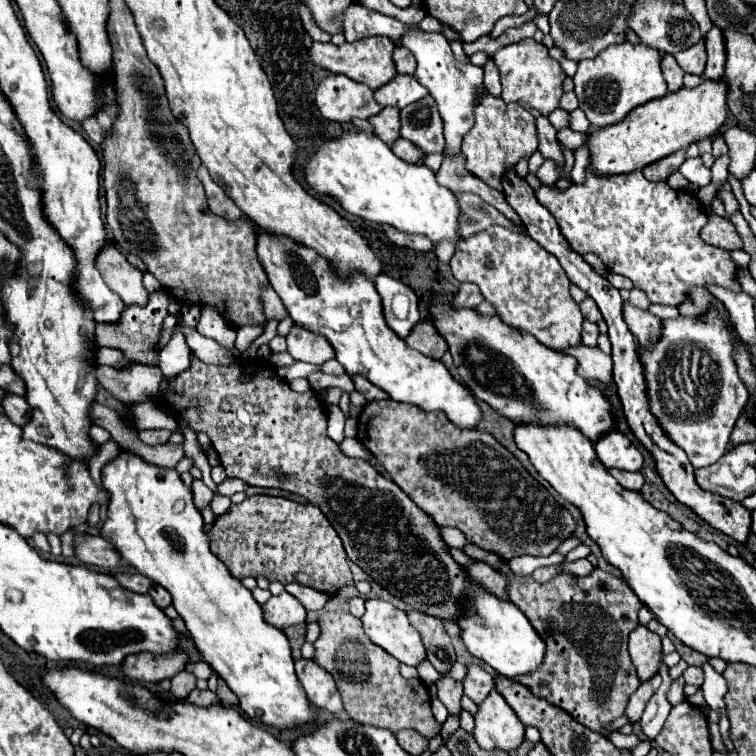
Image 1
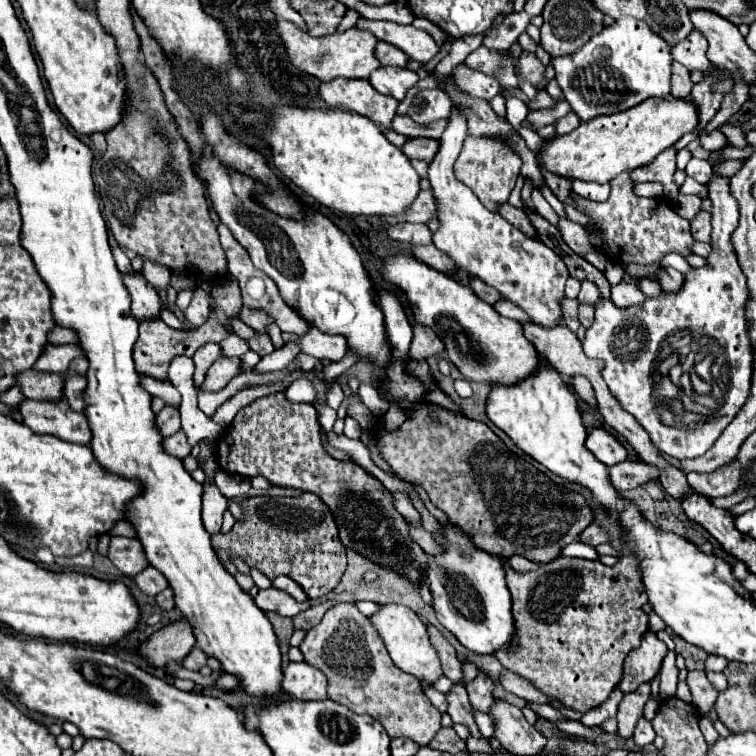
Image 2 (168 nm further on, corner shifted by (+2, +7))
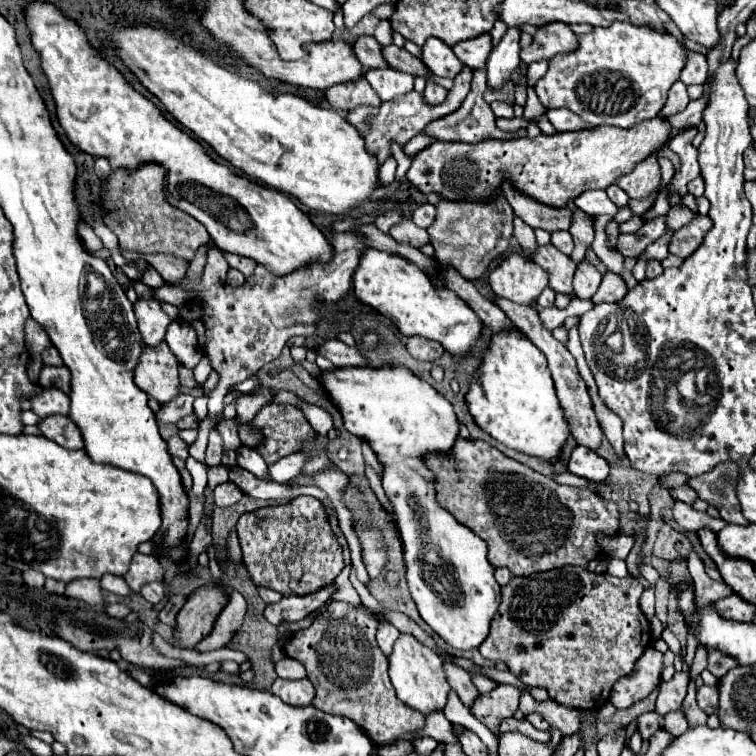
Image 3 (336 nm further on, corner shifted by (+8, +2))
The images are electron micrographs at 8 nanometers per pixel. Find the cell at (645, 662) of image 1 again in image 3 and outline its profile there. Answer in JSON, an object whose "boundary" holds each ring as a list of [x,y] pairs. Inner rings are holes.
{"boundary":[[[646,648],[636,660],[634,670],[622,676],[610,694],[610,702],[616,708],[628,708],[638,700],[644,700],[658,684],[662,672],[662,654],[654,648]]]}

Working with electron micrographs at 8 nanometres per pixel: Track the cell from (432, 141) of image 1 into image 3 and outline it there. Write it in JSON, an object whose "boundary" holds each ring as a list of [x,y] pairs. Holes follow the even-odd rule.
{"boundary":[[[428,82],[428,84],[426,84],[426,88],[424,88],[424,92],[422,92],[424,102],[426,102],[428,106],[442,104],[442,102],[446,100],[446,94],[448,94],[448,90],[446,90],[446,88],[442,88],[440,84],[434,84],[434,82]]]}

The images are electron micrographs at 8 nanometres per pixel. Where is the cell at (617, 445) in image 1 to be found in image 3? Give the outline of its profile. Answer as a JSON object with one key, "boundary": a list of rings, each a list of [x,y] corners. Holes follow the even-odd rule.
{"boundary":[[[578,444],[568,460],[568,472],[588,480],[604,480],[610,474],[610,464],[598,452]]]}

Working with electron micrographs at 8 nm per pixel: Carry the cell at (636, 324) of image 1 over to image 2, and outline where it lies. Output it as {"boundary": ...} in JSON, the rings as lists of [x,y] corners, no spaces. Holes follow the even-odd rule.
{"boundary":[[[620,281],[618,285],[610,287],[610,301],[616,307],[630,307],[630,305],[642,305],[644,293],[638,289],[634,281]]]}

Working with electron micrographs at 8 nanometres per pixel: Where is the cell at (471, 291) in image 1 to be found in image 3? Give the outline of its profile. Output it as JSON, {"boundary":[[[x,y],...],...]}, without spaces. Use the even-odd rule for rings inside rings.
{"boundary":[[[496,298],[496,304],[498,304],[498,306],[508,314],[508,318],[510,318],[512,322],[516,322],[516,326],[518,326],[524,334],[528,334],[528,338],[544,352],[544,356],[548,358],[548,368],[550,368],[552,378],[554,378],[554,386],[556,386],[558,400],[560,400],[560,404],[564,406],[564,410],[566,410],[566,414],[568,414],[568,422],[570,422],[572,436],[576,438],[578,444],[596,450],[596,448],[600,446],[600,440],[602,440],[602,430],[600,430],[596,412],[594,412],[594,408],[592,408],[588,388],[586,388],[584,380],[582,380],[580,374],[578,374],[576,360],[572,358],[572,354],[566,350],[566,346],[562,346],[562,344],[540,324],[538,312],[536,312],[534,308],[530,308],[530,306],[516,306],[514,302],[504,300],[504,298]]]}

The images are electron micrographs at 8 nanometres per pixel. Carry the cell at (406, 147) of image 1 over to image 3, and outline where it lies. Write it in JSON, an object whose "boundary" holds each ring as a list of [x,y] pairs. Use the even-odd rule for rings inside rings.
{"boundary":[[[656,116],[644,122],[636,122],[636,126],[630,128],[596,126],[580,132],[558,132],[554,136],[540,134],[536,138],[526,136],[514,140],[482,140],[476,144],[436,140],[424,150],[420,150],[416,156],[412,156],[412,166],[406,178],[424,194],[436,192],[446,200],[464,200],[464,198],[490,198],[502,186],[502,178],[506,176],[520,192],[532,196],[542,204],[562,208],[568,200],[574,200],[578,194],[586,190],[604,190],[610,184],[614,184],[620,176],[632,172],[638,162],[642,162],[650,154],[660,152],[668,144],[670,132],[672,132],[672,124],[664,116]]]}

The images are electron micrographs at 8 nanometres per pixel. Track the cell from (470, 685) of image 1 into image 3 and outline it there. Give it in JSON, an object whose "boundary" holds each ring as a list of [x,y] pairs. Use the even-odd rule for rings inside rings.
{"boundary":[[[500,684],[488,694],[480,694],[472,706],[470,712],[476,716],[482,724],[486,724],[492,732],[498,734],[498,724],[502,718],[512,716],[518,710],[518,698],[520,690],[510,684]]]}

